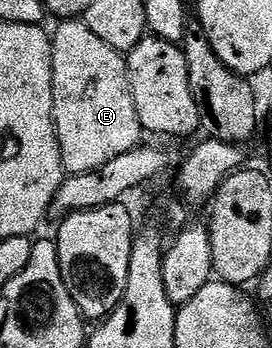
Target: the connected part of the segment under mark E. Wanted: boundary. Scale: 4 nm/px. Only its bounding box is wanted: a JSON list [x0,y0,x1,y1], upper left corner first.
[51,18,142,175]

